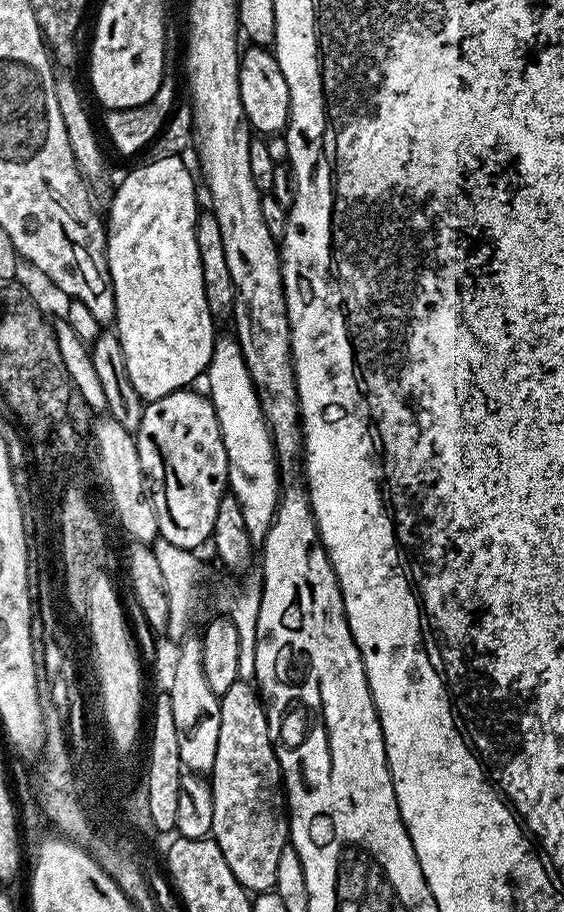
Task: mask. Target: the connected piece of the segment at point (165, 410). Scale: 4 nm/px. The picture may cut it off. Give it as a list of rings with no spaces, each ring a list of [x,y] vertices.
[[[196,390],[171,392],[157,400],[147,401],[142,422],[134,435],[138,446],[138,462],[142,462],[148,495],[158,522],[158,536],[179,548],[196,550],[199,544],[209,543],[214,530],[214,518],[218,518],[218,502],[222,502],[228,488],[228,459],[218,414],[211,399],[192,391]]]

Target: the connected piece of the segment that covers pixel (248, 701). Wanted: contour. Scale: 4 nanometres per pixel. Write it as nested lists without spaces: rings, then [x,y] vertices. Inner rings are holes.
[[[236,680],[234,686],[230,686],[230,690],[226,690],[226,694],[220,697],[220,717],[222,722],[218,726],[218,755],[214,758],[210,773],[214,802],[214,822],[210,836],[222,850],[226,866],[230,866],[234,878],[238,878],[243,888],[252,894],[270,892],[276,887],[278,858],[282,855],[282,850],[289,847],[290,837],[284,781],[280,775],[276,751],[272,749],[268,715],[259,691],[249,681]]]

